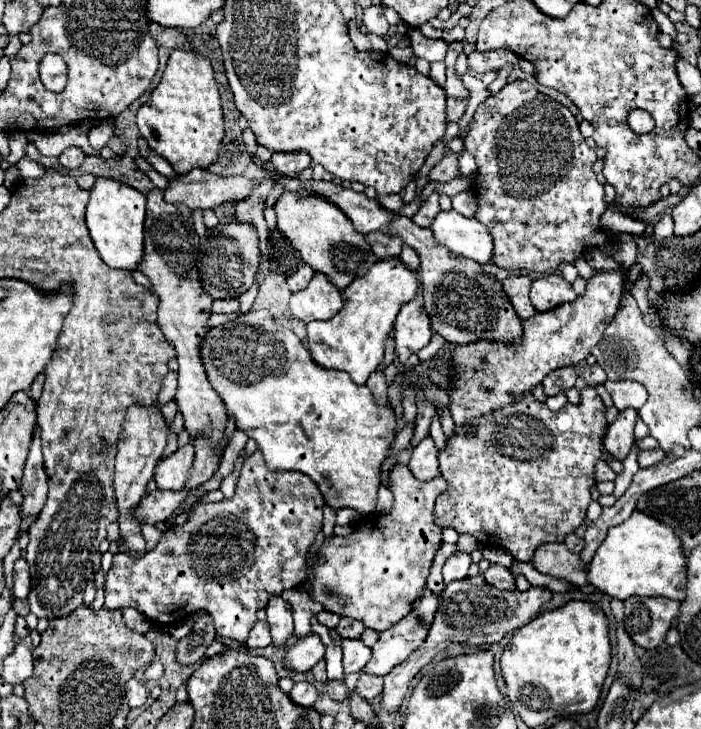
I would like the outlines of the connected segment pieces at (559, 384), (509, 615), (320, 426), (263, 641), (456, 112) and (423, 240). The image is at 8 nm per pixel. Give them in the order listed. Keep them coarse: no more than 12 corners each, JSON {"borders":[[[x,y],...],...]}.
{"borders":[[[572,366],[558,368],[544,378],[544,394],[566,392],[576,382]],[[448,584],[424,644],[384,676],[396,712],[414,676],[450,642],[498,644],[552,598],[548,588]],[[266,310],[202,362],[266,466],[372,514],[390,406]],[[258,622],[248,634],[250,650],[272,644],[268,622]],[[448,98],[448,120],[460,120],[468,98]],[[272,178],[330,200],[356,232],[400,236],[422,260],[426,312],[448,342],[520,340],[494,276],[428,228],[334,182]]]}

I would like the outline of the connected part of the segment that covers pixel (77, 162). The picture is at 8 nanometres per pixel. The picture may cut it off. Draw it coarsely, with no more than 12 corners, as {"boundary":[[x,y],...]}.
{"boundary":[[66,148],[58,156],[64,168],[82,166],[84,154],[80,148]]}

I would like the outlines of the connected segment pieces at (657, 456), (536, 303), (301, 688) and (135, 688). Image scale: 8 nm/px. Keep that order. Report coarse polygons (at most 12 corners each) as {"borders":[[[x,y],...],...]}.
{"borders":[[[660,448],[638,450],[638,466],[650,468],[664,458]],[[562,276],[532,282],[530,302],[548,312],[578,296]],[[298,682],[288,696],[294,704],[312,708],[318,692],[312,684]],[[140,678],[126,682],[130,708],[140,708],[148,700],[146,684]]]}

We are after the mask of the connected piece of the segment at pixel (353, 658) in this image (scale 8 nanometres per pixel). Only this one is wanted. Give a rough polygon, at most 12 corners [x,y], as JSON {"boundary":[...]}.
{"boundary":[[342,640],[344,672],[360,672],[370,648],[360,640]]}

